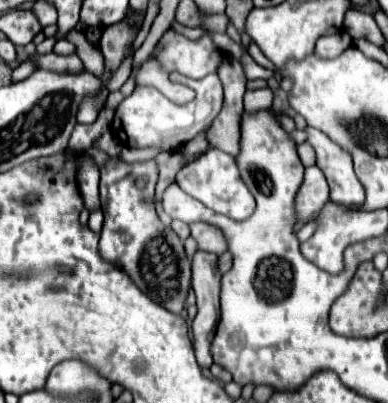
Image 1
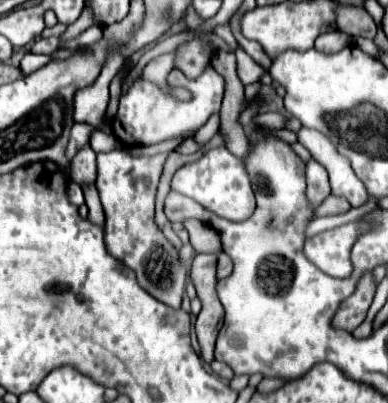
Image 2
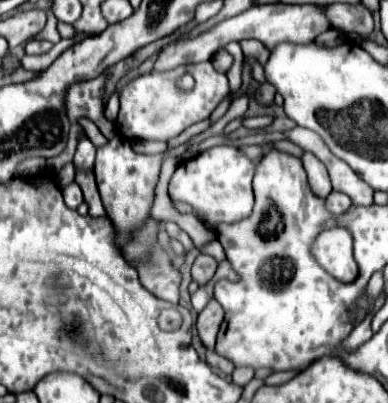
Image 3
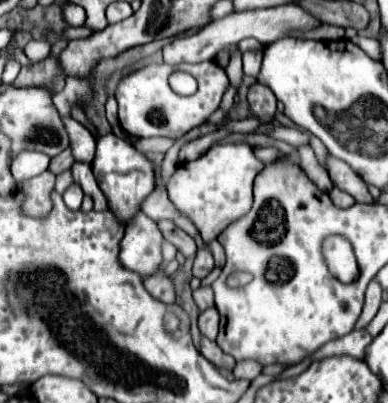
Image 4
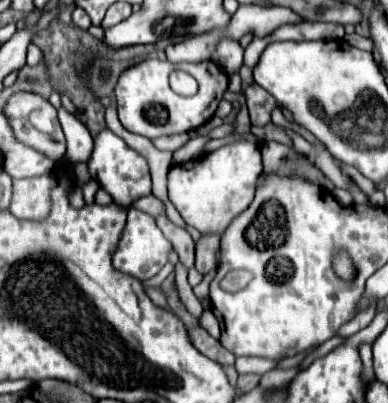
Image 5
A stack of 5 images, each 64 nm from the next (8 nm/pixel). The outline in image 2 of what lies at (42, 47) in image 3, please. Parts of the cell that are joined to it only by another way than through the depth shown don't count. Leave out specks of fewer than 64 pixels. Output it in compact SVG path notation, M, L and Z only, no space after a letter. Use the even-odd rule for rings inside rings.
M50 36L50 38L40 38L32 44L32 52L34 54L54 54L58 50L60 38L58 36Z

